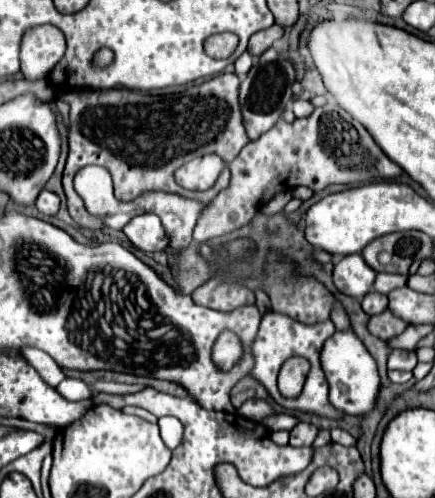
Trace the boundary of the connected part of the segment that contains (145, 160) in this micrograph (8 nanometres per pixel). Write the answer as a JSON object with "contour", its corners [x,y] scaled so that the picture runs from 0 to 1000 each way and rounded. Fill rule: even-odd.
{"contour":[[[503,149],[467,169],[439,173],[425,185],[411,189],[384,189],[384,193],[347,193],[347,189],[324,189],[324,185],[301,185],[301,181],[237,181],[237,185],[172,185],[159,193],[159,321],[149,329],[149,345],[145,345],[145,378],[154,390],[154,414],[159,414],[159,430],[177,450],[191,450],[189,456],[211,462],[237,460],[239,450],[223,438],[200,426],[195,410],[182,390],[168,382],[168,353],[177,341],[186,341],[191,333],[205,329],[232,329],[237,337],[246,337],[260,353],[260,369],[264,369],[264,398],[278,406],[301,406],[315,394],[324,394],[329,386],[343,382],[370,382],[370,386],[393,386],[393,390],[411,390],[453,406],[485,406],[503,382],[513,382],[526,369],[526,337],[513,337],[513,345],[499,357],[499,369],[490,369],[476,386],[434,386],[411,378],[411,369],[402,369],[398,345],[421,333],[425,325],[434,325],[439,317],[453,313],[471,313],[471,309],[499,309],[513,317],[517,329],[536,325],[536,317],[554,305],[554,297],[572,285],[563,261],[559,261],[559,245],[554,245],[554,221],[549,221],[549,157],[540,149]],[[444,209],[462,209],[457,221],[448,225],[448,241],[444,241],[444,225],[439,213]]]}

